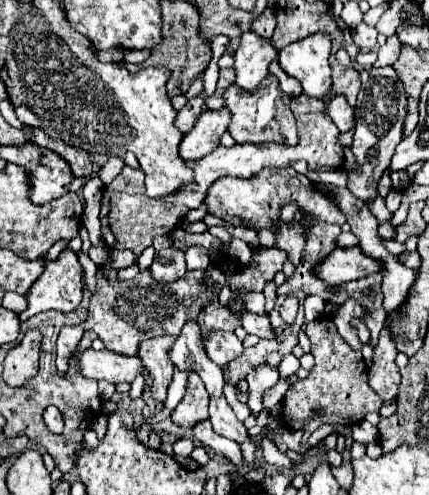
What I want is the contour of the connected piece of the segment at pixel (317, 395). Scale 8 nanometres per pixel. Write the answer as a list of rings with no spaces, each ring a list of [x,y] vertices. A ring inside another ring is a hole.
[[[320,316],[310,322],[306,334],[312,342],[316,364],[310,370],[308,378],[298,380],[288,388],[284,396],[284,422],[292,430],[304,430],[303,444],[308,442],[310,434],[322,424],[352,426],[356,422],[362,422],[368,412],[376,412],[382,406],[382,398],[374,394],[368,384],[368,368],[364,364],[362,352],[356,352],[346,344],[346,340],[338,334],[332,316]],[[314,410],[318,410],[318,416],[314,416]]]

